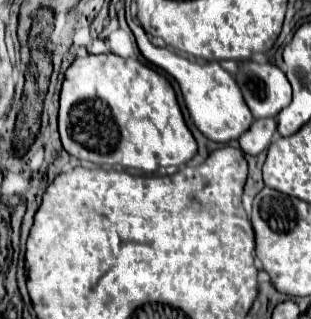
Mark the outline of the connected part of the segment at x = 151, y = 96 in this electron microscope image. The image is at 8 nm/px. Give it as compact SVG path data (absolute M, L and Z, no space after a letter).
M114 53L74 59L60 93L58 127L64 149L72 157L96 165L120 165L152 173L160 167L184 165L198 151L170 81L138 59L124 59Z

